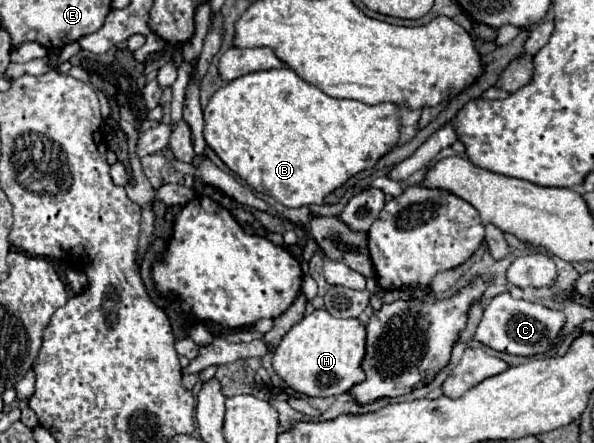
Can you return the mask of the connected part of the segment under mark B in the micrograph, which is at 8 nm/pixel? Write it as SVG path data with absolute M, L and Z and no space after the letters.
M269 69L243 75L223 85L207 103L205 141L217 157L255 191L271 195L285 207L321 205L323 197L339 189L353 175L375 167L399 139L397 105L365 105L351 99L333 99L315 85L303 81L293 69Z

